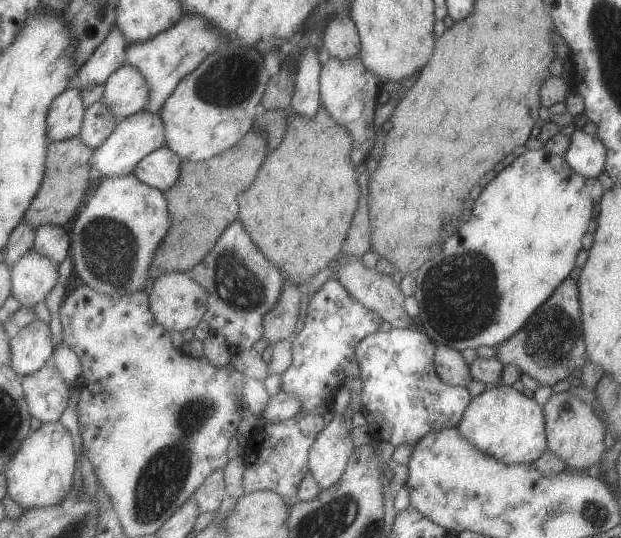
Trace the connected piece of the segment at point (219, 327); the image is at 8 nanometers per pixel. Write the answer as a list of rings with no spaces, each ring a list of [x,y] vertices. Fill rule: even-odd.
[[[236,222],[227,229],[206,260],[187,273],[210,292],[210,310],[205,320],[210,324],[211,332],[225,336],[241,351],[252,350],[266,334],[266,317],[281,301],[286,278],[254,244],[244,224]]]

